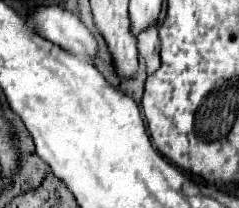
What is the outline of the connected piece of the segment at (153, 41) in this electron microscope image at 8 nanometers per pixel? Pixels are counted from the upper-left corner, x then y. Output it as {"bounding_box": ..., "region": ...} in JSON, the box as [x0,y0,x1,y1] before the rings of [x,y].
{"bounding_box":[137,26,159,76],"region":[[[153,26],[151,30],[139,34],[137,38],[137,48],[139,48],[139,56],[147,68],[147,76],[153,74],[153,70],[157,70],[159,64],[159,36],[157,36],[157,26]]]}

